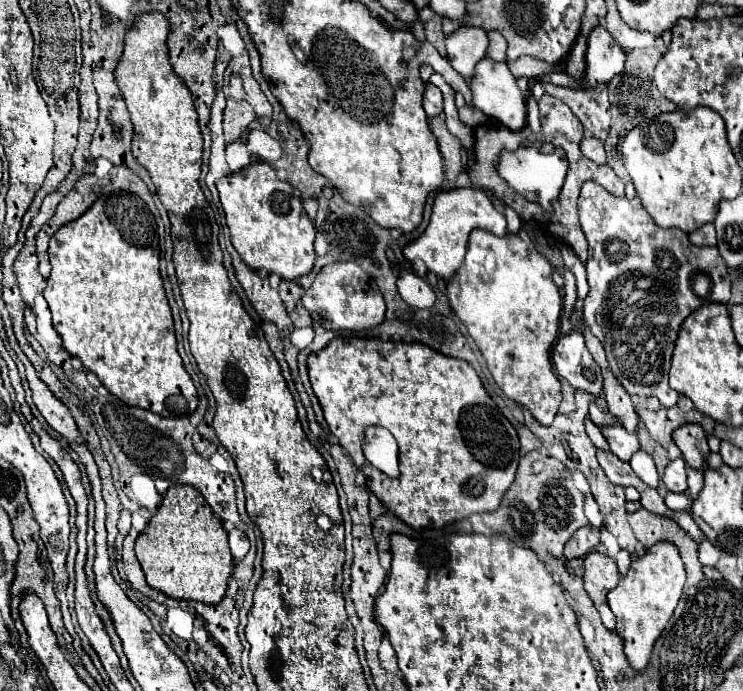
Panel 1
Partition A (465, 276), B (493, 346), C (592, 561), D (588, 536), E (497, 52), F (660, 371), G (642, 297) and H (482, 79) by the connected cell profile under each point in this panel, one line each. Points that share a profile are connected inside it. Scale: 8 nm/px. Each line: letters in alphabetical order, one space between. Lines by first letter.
A B
C
D
E
F G
H

